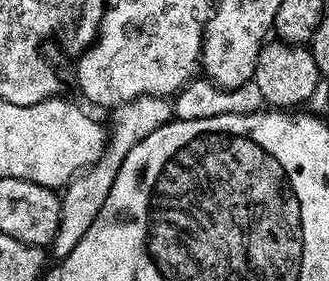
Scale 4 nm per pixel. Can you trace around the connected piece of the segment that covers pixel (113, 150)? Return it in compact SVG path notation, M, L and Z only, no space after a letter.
M137 97L127 104L114 107L110 114L111 124L109 123L105 148L99 160L88 170L77 174L62 191L60 228L51 244L51 252L53 250L56 259L60 260L69 255L83 233L87 232L92 218L103 206L103 200L110 192L111 184L114 183L115 176L118 175L118 170L131 148L143 140L144 136L149 136L155 128L165 126L173 118L172 103L166 97Z

